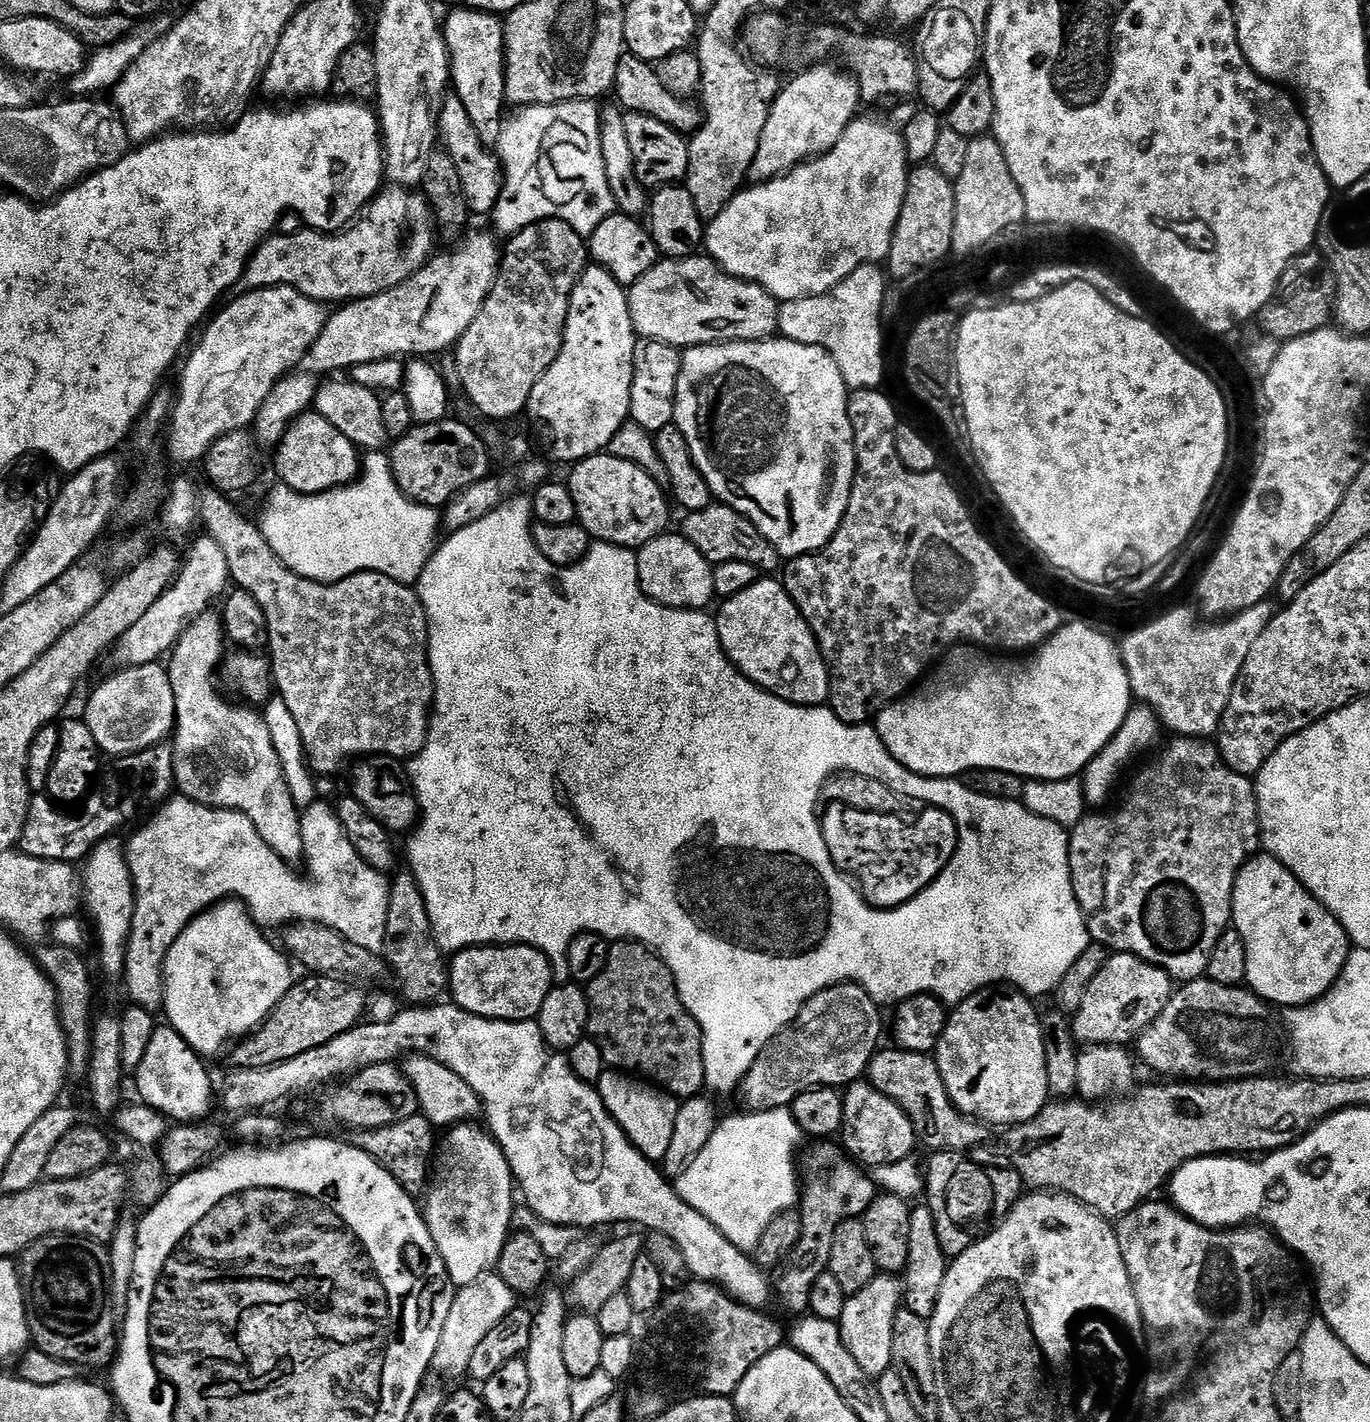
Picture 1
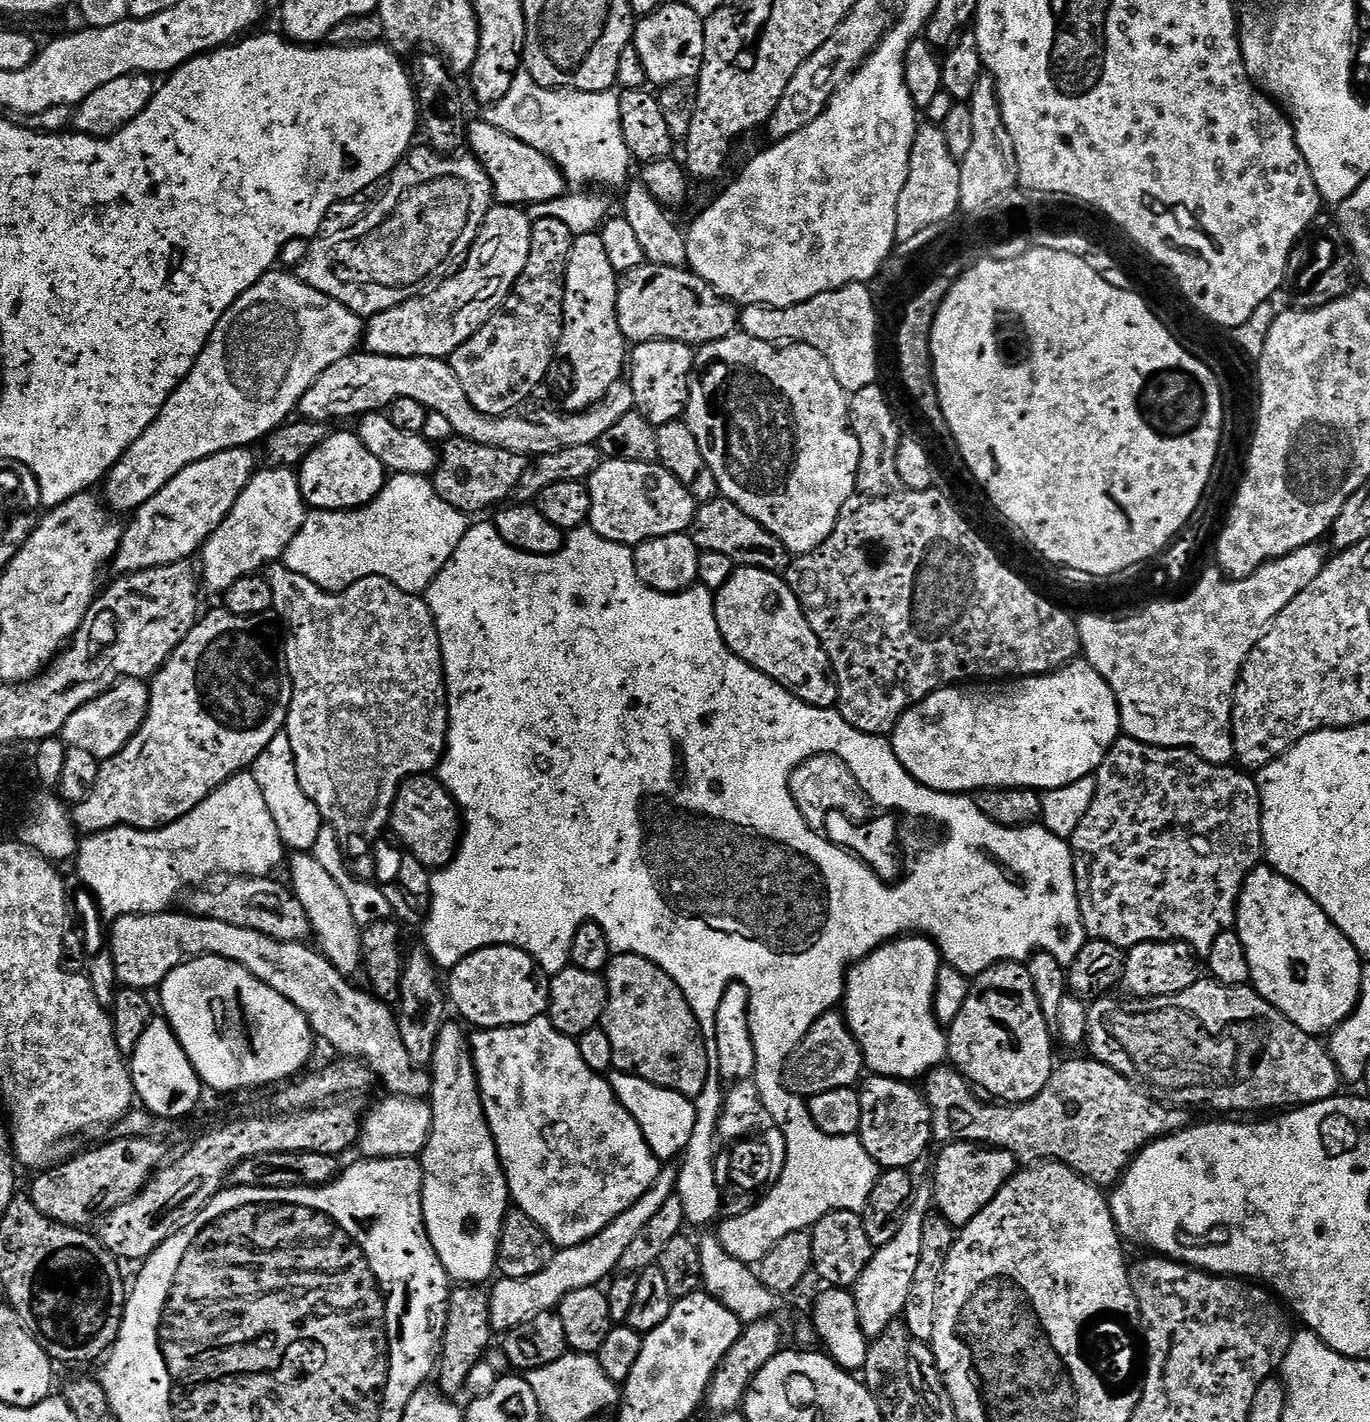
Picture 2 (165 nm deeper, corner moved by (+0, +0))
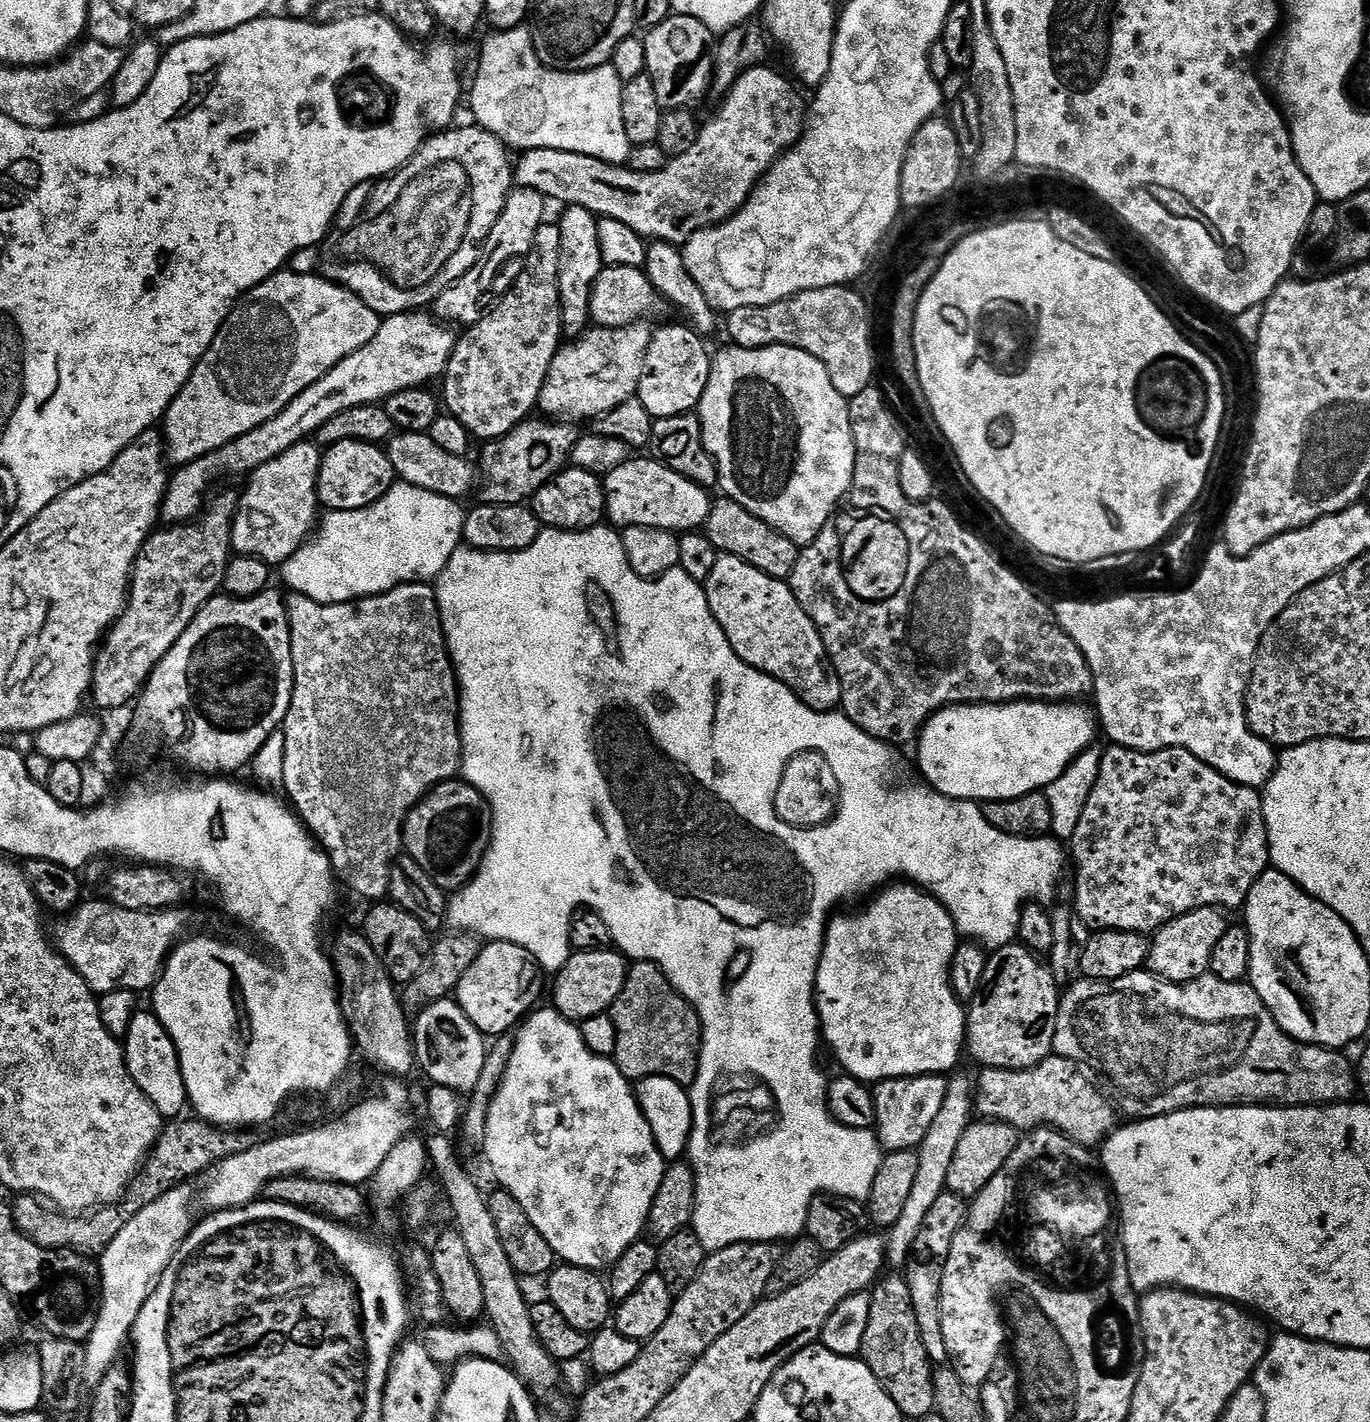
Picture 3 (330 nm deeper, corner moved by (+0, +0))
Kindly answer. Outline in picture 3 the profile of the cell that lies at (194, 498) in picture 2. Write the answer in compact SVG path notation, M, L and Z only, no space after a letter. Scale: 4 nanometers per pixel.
M413 310L383 317L378 334L374 334L374 338L370 338L362 350L342 358L334 370L314 382L314 386L302 390L302 394L298 394L298 398L294 398L294 402L287 404L277 416L270 418L270 422L242 434L242 438L208 456L177 467L168 481L168 492L160 507L160 520L171 526L197 519L219 480L227 476L247 477L256 472L263 464L286 454L286 450L296 444L303 444L315 437L326 422L342 411L353 410L363 404L379 405L388 401L395 392L428 386L433 383L431 380L439 381L448 371L458 336L452 333L455 331L447 323L426 313L424 310Z

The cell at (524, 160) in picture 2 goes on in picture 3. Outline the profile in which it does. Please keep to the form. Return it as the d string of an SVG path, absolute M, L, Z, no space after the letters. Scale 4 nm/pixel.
M756 65L748 68L734 82L734 86L723 97L720 113L709 124L700 129L700 136L686 154L669 159L661 172L642 174L633 168L619 164L607 164L586 154L574 154L566 150L529 148L524 156L515 161L514 180L519 187L538 190L549 201L557 200L560 206L582 206L596 217L614 218L626 222L630 230L649 241L664 240L668 244L683 246L695 232L721 224L739 212L749 200L757 184L764 179L773 164L800 141L806 123L806 100L796 93L797 85L791 79L768 68Z

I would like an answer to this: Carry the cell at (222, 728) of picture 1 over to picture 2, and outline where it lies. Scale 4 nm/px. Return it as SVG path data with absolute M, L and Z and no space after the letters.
M296 854L292 857L294 858L290 887L298 902L302 902L302 910L306 910L310 918L315 947L324 953L340 973L354 975L359 966L361 969L364 960L362 926L354 918L350 898L346 898L346 890L342 890L342 886L338 886L338 882L330 878L328 865L323 859L312 854Z

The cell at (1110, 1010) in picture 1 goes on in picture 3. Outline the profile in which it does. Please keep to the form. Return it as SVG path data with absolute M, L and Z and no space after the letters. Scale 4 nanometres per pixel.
M1199 908L1166 922L1151 937L1152 950L1146 968L1171 984L1188 984L1209 975L1211 959L1218 942L1230 927L1225 913L1218 908Z

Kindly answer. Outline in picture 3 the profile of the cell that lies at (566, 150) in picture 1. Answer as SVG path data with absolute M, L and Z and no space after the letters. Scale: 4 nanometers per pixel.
M531 27L507 28L491 34L493 36L486 37L480 48L480 65L472 80L472 116L479 127L510 142L513 149L566 150L598 158L607 164L627 165L634 146L630 138L626 138L626 126L622 122L624 81L618 78L611 64L585 72L560 72L547 68L538 58Z

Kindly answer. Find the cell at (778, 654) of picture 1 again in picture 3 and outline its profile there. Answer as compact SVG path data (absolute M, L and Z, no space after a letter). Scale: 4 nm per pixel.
M721 554L710 578L702 583L718 626L722 626L742 662L782 682L815 712L834 712L841 707L842 686L828 660L820 631L785 581L762 574L742 558Z

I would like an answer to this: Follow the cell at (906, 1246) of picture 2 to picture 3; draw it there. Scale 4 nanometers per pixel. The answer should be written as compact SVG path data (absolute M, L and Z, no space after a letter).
M953 1075L948 1080L948 1093L942 1101L942 1110L934 1118L926 1138L919 1146L918 1175L914 1181L914 1187L910 1198L906 1201L903 1213L898 1217L898 1222L887 1229L886 1232L886 1264L889 1269L900 1270L907 1265L908 1257L912 1255L914 1238L922 1230L922 1222L926 1222L926 1213L938 1202L940 1195L948 1187L948 1175L950 1174L950 1162L954 1158L954 1150L962 1134L966 1134L968 1125L974 1120L974 1080L968 1076Z

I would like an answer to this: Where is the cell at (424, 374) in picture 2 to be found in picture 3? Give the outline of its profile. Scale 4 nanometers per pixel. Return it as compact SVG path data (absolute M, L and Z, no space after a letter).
M637 322L621 328L596 326L568 342L572 344L561 346L540 392L539 411L548 418L592 422L633 399L640 391L646 350L652 341L653 329L646 325Z

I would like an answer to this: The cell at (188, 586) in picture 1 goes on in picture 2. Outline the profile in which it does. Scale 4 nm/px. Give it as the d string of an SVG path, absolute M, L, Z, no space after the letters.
M265 467L257 471L246 490L242 490L238 502L234 502L234 510L226 514L199 553L198 572L203 587L223 594L238 578L259 573L265 566L279 561L304 525L305 515L300 478L292 468Z

